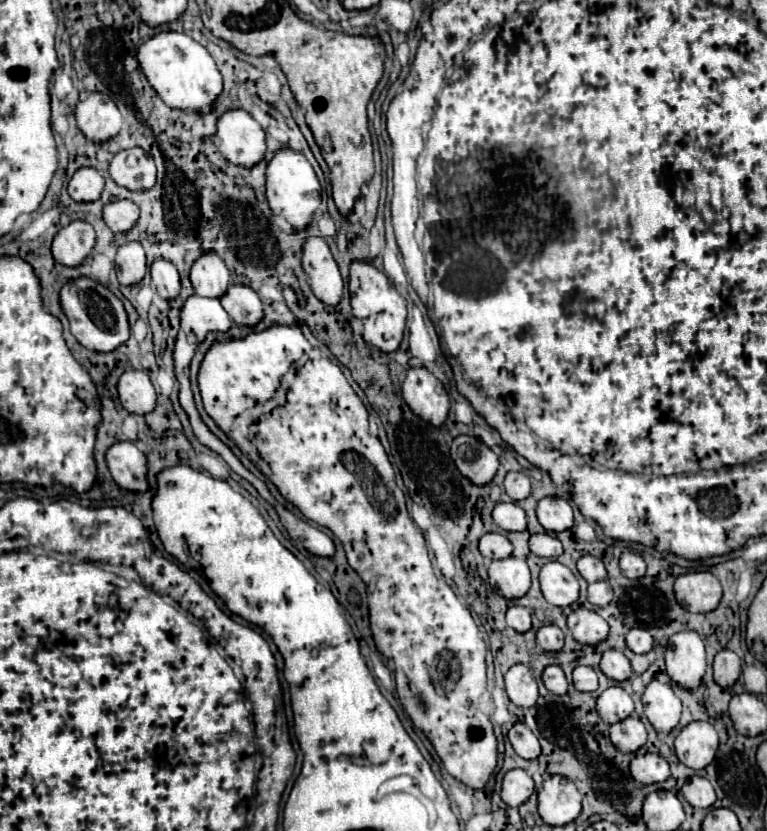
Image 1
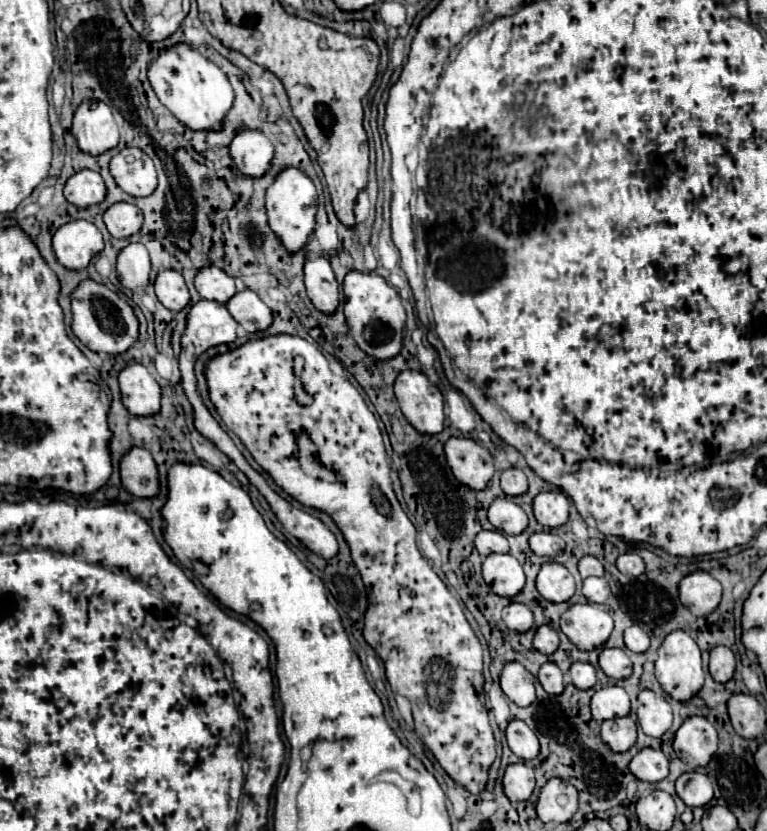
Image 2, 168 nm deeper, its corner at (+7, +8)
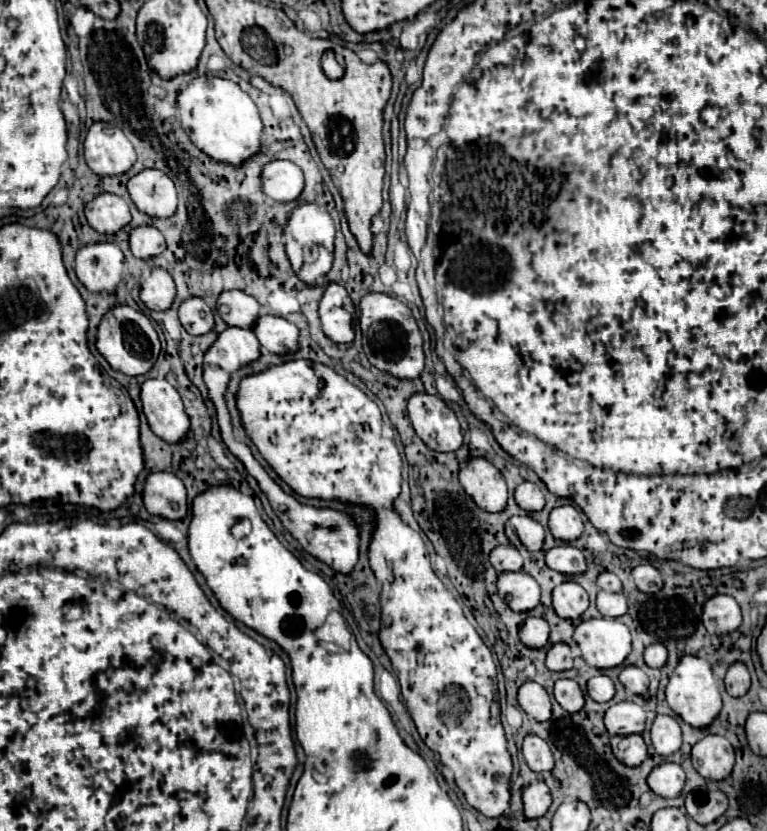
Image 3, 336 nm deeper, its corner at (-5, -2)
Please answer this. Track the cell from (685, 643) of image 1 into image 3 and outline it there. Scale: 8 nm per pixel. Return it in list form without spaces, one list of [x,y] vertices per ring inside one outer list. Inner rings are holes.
[[[685,655],[681,663],[677,665],[677,669],[669,675],[667,703],[687,725],[697,727],[697,729],[709,727],[721,711],[721,695],[719,695],[715,677],[711,673],[711,665],[705,659]]]

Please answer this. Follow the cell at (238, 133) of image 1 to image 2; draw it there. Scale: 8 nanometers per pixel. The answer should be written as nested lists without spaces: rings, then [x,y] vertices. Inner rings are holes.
[[[241,127],[229,143],[229,155],[237,169],[249,177],[261,177],[269,169],[273,145],[259,129]]]

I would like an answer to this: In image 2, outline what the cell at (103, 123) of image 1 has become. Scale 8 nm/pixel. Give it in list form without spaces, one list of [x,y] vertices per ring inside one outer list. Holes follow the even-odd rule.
[[[83,101],[75,111],[71,133],[89,155],[101,155],[119,143],[115,119],[103,101]]]

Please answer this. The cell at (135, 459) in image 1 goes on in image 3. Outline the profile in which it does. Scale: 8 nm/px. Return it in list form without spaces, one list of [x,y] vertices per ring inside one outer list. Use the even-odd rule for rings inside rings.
[[[149,475],[145,481],[143,503],[151,515],[163,519],[181,521],[189,511],[185,485],[175,475]]]

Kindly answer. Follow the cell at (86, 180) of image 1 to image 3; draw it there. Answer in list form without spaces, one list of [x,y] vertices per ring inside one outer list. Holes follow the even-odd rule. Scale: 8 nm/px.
[[[101,193],[93,201],[89,201],[85,205],[85,215],[95,231],[107,235],[117,233],[131,223],[129,205],[113,193]]]

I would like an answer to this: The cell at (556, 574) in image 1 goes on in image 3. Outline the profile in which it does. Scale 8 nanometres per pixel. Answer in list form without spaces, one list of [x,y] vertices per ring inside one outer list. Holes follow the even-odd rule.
[[[565,581],[553,589],[553,609],[563,619],[579,619],[589,607],[589,597],[575,581]]]

